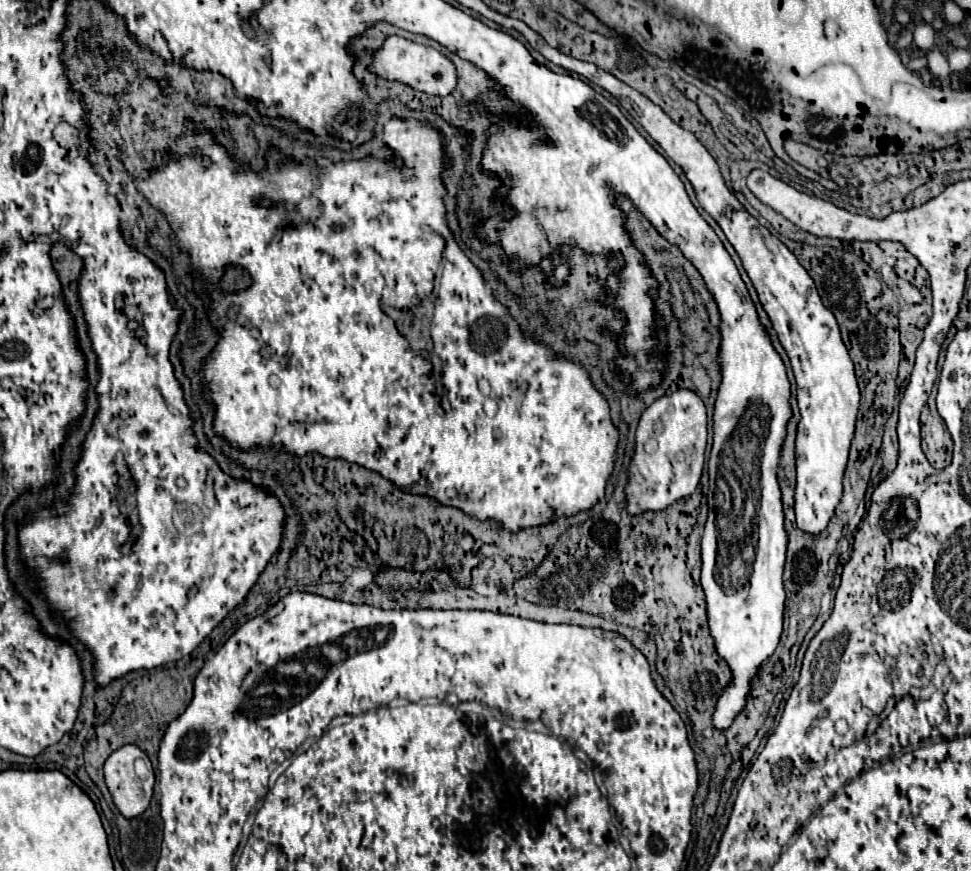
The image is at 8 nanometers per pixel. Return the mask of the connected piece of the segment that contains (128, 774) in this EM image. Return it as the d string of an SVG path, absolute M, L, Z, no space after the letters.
M125 744L117 748L113 754L109 754L109 758L103 764L107 788L113 796L115 806L125 818L135 818L141 812L145 812L153 796L153 772L147 778L139 778L133 770L135 758L147 760L143 750L139 750L133 744Z

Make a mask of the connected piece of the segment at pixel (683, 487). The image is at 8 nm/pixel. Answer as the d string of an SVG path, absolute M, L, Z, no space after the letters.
M677 390L655 400L641 416L637 432L635 432L635 454L629 464L627 482L625 482L625 498L627 498L627 512L631 516L645 514L649 510L665 510L673 502L687 498L695 492L701 480L703 464L705 464L705 444L707 444L707 416L705 404L693 390Z

